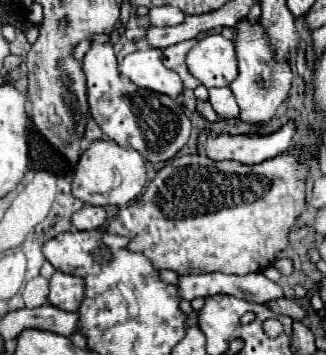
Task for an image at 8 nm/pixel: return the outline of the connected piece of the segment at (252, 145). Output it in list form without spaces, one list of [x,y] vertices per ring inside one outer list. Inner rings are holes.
[[[285,124],[271,136],[229,136],[205,130],[199,136],[199,152],[213,160],[237,160],[243,164],[257,164],[267,158],[283,154],[295,134],[295,124]]]

